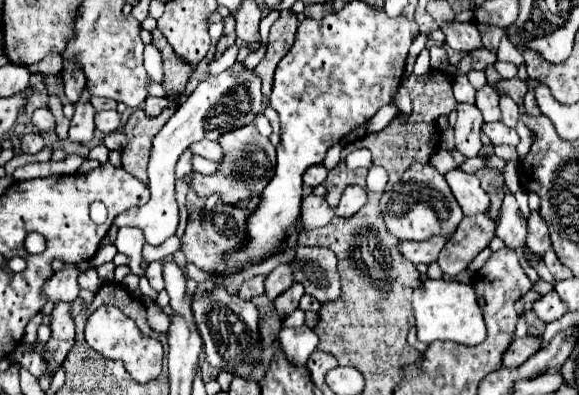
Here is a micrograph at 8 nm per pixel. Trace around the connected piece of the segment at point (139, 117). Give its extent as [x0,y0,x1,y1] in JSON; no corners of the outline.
[121,109,175,183]

